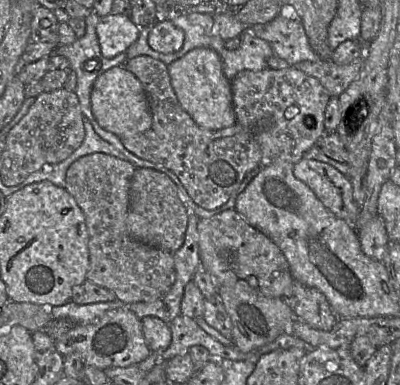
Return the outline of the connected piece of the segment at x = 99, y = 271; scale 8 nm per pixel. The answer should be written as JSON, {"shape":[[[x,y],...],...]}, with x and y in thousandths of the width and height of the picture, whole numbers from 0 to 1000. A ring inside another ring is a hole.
{"shape":[[[265,397],[213,403],[175,429],[163,491],[210,553],[223,623],[215,725],[280,756],[313,787],[375,784],[410,771],[440,727],[433,660],[333,621],[318,595],[328,468],[340,434]]]}

